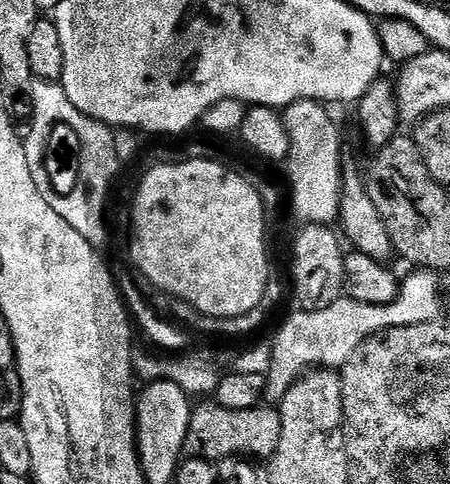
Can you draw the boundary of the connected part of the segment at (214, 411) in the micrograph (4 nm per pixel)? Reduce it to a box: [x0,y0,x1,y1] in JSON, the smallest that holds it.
[185,403,283,462]

